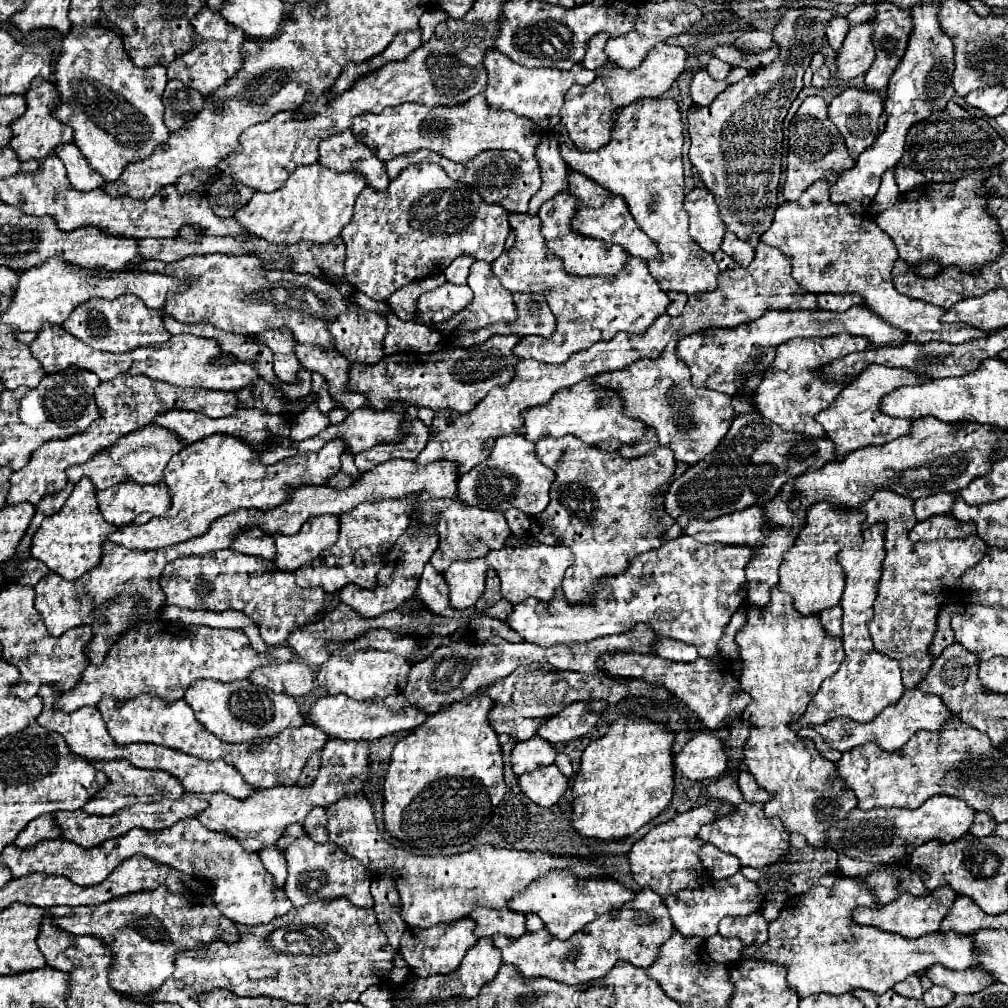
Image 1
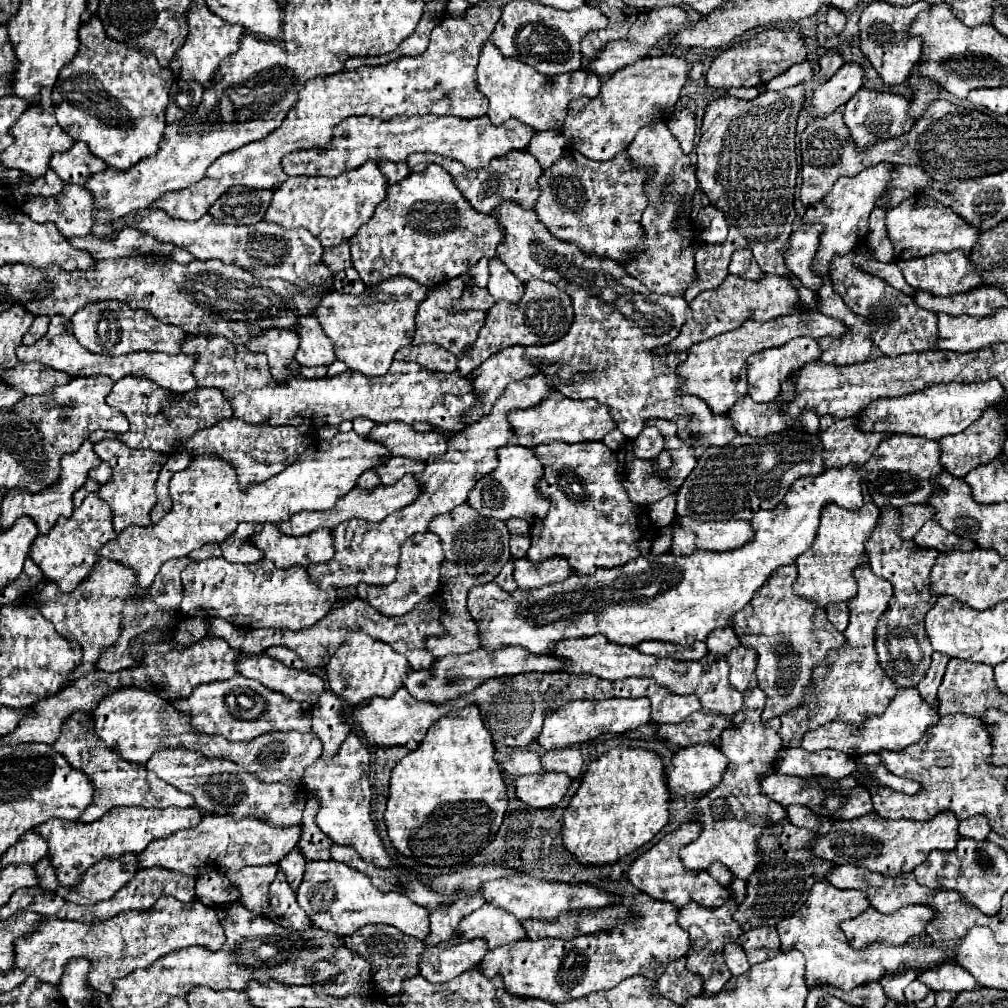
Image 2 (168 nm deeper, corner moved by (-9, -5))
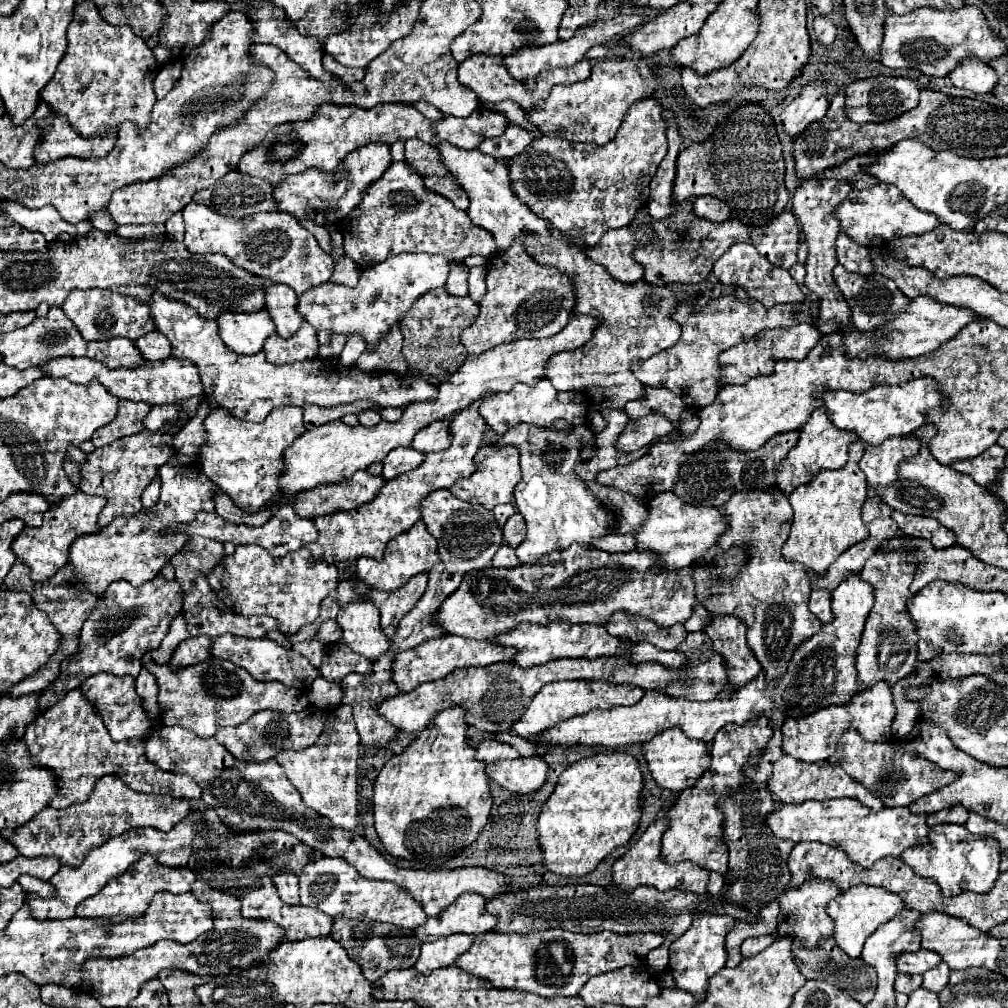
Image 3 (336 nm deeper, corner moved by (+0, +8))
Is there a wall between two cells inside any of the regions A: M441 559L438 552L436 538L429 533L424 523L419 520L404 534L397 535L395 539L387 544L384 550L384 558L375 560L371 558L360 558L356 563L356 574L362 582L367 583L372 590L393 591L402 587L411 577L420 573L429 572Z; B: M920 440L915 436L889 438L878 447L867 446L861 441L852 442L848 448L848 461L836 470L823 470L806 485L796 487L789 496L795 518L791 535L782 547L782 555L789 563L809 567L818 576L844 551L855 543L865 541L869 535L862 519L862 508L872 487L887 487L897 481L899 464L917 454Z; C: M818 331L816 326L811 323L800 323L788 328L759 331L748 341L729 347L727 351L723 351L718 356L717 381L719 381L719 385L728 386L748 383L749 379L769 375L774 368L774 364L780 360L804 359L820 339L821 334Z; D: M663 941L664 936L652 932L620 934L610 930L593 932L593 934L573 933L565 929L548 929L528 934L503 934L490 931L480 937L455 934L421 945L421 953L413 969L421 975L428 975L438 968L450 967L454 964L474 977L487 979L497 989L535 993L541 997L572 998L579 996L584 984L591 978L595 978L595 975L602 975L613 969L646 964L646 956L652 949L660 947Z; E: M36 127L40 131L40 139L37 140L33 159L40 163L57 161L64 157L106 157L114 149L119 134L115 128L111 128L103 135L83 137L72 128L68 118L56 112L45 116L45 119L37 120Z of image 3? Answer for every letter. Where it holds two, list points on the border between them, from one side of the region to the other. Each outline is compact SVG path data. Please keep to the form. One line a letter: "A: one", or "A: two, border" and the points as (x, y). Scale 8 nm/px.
A: one
B: two, border (866, 445), (858, 465), (866, 477), (868, 489)
C: one
D: two, border (475, 937), (466, 950), (454, 963)
E: one

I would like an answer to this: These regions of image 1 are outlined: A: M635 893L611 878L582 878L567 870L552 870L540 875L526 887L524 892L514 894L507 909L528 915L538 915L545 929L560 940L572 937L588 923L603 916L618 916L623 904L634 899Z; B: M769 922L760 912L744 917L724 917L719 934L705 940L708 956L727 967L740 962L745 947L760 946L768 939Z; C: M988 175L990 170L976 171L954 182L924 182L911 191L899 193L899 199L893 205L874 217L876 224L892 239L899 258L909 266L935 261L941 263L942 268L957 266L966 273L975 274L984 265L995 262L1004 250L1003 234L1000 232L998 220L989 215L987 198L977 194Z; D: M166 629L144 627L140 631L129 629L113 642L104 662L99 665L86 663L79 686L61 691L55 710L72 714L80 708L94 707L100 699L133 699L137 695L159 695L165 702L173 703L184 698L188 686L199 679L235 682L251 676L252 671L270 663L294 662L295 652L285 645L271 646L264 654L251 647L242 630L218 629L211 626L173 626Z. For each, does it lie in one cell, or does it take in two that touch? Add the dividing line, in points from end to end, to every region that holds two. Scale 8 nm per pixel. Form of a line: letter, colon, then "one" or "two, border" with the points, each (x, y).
A: one
B: two, border (719, 934), (727, 937), (736, 937), (744, 948)
C: one
D: one

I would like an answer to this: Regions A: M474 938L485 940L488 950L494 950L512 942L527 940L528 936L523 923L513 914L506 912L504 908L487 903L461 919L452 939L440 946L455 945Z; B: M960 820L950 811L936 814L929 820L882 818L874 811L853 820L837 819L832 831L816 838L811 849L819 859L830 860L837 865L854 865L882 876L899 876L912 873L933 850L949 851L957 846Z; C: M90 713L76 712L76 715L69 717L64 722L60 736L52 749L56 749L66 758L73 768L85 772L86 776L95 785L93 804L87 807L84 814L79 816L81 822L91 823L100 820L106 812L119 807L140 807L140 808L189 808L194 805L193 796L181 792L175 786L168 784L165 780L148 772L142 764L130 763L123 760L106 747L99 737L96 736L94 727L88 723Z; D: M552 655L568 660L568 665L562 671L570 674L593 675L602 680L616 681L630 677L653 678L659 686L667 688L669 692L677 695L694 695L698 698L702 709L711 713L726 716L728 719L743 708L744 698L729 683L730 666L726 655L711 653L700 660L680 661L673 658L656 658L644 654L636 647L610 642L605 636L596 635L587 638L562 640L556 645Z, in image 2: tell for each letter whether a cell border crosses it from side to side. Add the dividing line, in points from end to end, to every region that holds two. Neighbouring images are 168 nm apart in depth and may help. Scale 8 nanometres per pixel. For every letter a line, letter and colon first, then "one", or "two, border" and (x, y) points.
A: one
B: one
C: one
D: one

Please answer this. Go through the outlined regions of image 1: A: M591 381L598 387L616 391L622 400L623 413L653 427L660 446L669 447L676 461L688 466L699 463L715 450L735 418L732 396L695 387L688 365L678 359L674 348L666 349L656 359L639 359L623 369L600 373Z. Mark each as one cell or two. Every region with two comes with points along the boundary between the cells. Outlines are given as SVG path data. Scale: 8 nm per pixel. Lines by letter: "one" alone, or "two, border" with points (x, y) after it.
A: one

